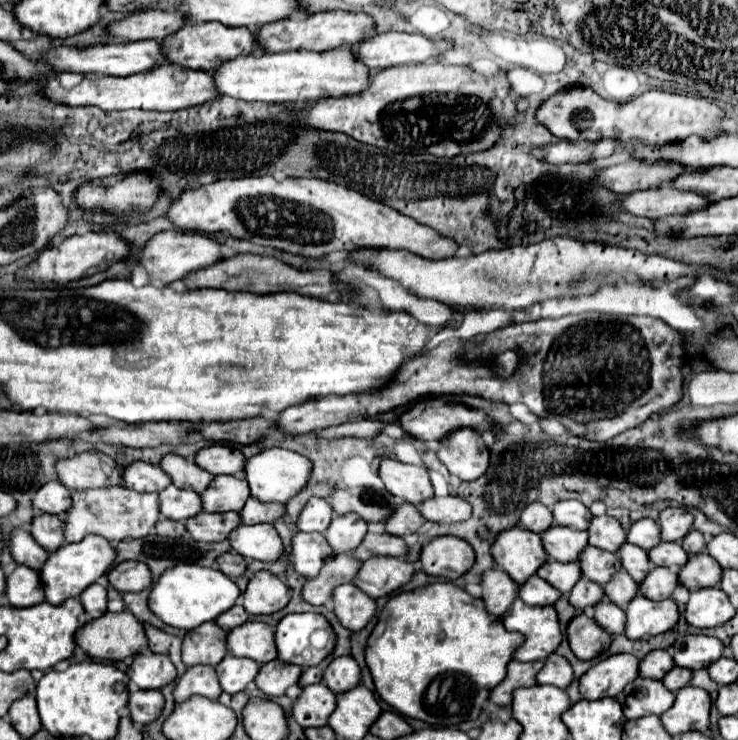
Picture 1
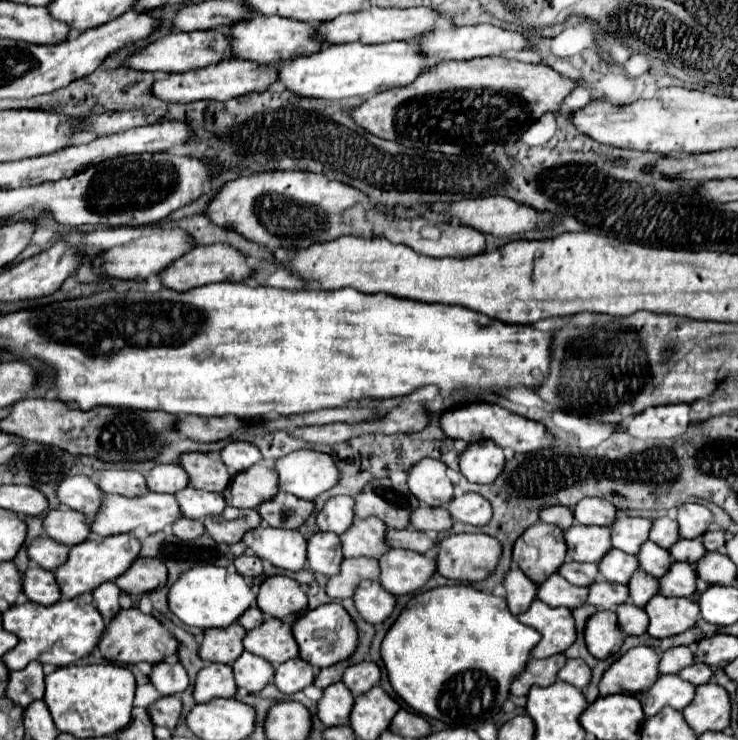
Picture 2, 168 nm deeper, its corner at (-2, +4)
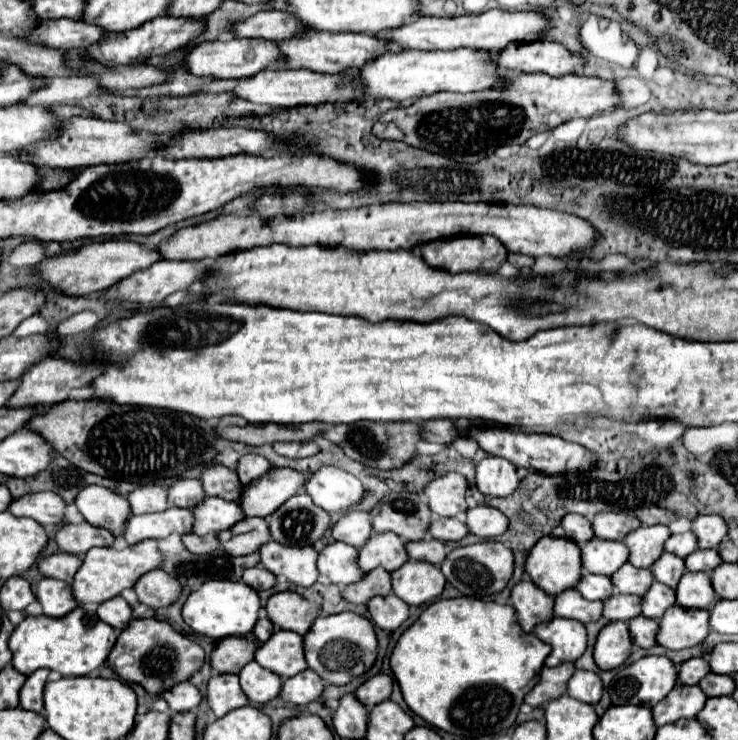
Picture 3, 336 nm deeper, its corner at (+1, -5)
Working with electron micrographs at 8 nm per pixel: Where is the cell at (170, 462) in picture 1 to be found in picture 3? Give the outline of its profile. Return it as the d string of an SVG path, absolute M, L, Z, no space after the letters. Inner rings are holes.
M209 466L203 472L201 482L207 496L219 496L223 500L239 500L243 492L243 484L239 482L237 472L227 466Z

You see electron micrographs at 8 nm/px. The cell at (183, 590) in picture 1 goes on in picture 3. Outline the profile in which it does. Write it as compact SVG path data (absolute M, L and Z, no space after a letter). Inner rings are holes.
M213 580L205 582L205 586L189 594L183 606L183 620L187 626L191 626L193 632L221 640L227 636L245 636L253 632L255 622L259 618L259 608L261 608L261 598L257 590L253 590L245 582Z

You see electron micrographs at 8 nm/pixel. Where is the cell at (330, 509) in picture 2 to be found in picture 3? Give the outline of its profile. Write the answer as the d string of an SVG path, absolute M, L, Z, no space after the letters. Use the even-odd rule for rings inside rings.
M349 510L333 526L333 538L335 540L343 540L345 544L351 544L351 546L357 546L357 548L361 548L363 542L367 542L371 532L373 532L373 526L371 526L369 514L359 512L359 510Z

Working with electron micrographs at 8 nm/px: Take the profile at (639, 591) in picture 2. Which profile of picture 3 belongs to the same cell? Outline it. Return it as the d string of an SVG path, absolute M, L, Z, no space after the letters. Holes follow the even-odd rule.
M655 582L649 588L649 594L643 596L643 616L647 618L659 620L671 606L675 606L675 590L661 582Z

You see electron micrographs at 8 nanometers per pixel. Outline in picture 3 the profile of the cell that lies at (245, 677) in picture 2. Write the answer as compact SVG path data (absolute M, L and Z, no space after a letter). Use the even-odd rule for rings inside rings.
M249 662L241 674L241 688L247 694L247 698L255 704L265 704L279 696L283 680L275 672L269 672L267 668L261 668L257 662Z

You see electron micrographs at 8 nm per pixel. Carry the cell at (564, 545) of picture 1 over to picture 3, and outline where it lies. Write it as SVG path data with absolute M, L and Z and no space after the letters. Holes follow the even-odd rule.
M593 538L591 542L581 546L583 568L591 574L611 576L615 574L627 560L629 548L623 542L609 542L601 538Z

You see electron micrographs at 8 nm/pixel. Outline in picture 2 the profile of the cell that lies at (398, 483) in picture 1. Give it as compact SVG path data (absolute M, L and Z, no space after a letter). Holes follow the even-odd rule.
M422 459L408 471L410 493L432 507L446 505L452 499L452 481L446 477L446 465L436 459Z

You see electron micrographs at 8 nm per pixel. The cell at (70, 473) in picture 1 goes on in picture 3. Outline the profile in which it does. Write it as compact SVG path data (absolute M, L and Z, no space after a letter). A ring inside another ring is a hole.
M143 486L127 494L131 502L133 514L145 514L145 512L161 512L169 508L167 502L167 490L161 486Z

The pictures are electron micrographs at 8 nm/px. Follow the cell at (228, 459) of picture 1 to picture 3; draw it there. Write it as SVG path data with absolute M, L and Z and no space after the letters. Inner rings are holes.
M245 454L245 456L239 460L237 474L239 474L243 486L247 486L247 484L259 480L269 468L271 468L271 464L269 464L267 458L257 456L257 454Z

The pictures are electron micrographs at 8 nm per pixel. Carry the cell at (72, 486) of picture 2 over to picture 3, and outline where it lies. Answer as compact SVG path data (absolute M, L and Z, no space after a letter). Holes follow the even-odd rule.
M87 486L77 494L75 506L93 526L109 530L113 536L121 536L125 522L131 516L129 500L103 486Z

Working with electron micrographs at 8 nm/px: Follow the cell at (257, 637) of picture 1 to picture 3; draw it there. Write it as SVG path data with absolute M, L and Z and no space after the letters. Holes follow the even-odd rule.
M275 630L269 642L257 648L255 660L263 668L279 674L281 678L291 678L307 668L303 652L303 636L297 632Z

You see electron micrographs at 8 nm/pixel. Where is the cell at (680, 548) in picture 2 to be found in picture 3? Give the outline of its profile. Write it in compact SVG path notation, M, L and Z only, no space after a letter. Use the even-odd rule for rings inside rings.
M695 550L693 554L689 554L689 558L685 560L687 570L703 570L703 572L713 572L719 564L721 564L721 556L717 550Z

